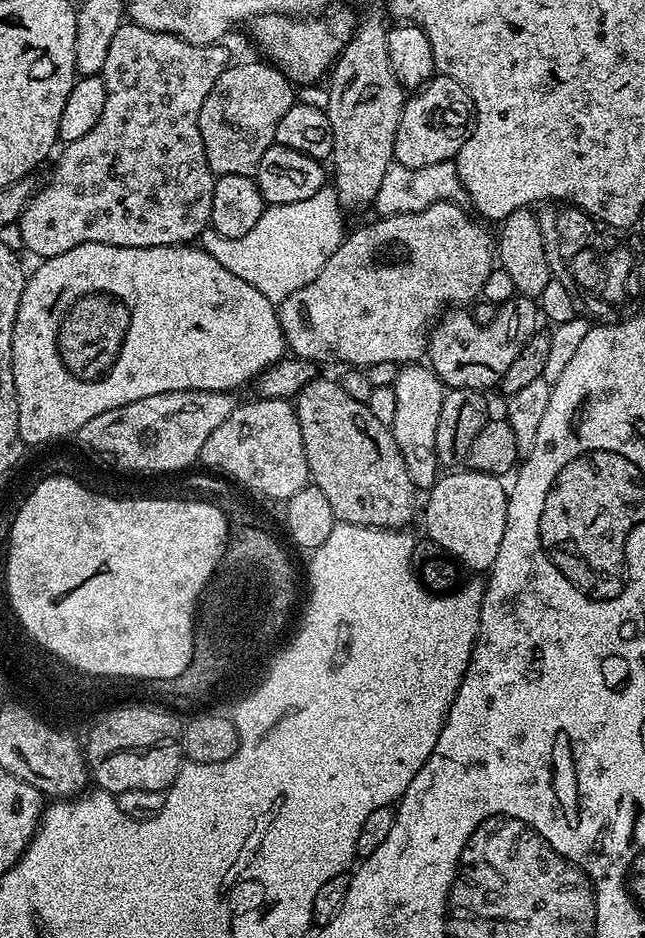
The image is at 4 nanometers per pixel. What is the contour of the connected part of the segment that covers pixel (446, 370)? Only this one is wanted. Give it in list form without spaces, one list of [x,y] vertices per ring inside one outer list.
[[[512,297],[502,306],[502,318],[488,325],[476,324],[467,311],[448,310],[439,317],[428,338],[427,363],[437,378],[448,388],[475,388],[489,390],[503,381],[510,362],[520,355],[522,346],[531,336],[537,335],[538,304],[533,297]]]

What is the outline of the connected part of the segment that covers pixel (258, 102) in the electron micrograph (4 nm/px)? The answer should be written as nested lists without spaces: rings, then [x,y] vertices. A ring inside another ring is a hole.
[[[236,64],[228,67],[214,82],[206,102],[202,102],[202,114],[198,114],[198,130],[202,130],[202,142],[206,146],[206,162],[216,176],[242,174],[252,176],[262,154],[276,143],[278,121],[290,106],[297,103],[297,89],[274,64]]]

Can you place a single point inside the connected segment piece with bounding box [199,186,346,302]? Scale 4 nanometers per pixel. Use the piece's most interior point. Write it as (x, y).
(291, 242)

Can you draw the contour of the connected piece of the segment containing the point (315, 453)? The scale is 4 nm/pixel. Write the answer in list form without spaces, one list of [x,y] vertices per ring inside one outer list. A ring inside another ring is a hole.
[[[317,376],[294,398],[296,417],[303,434],[303,449],[311,481],[330,502],[337,521],[354,526],[400,530],[412,516],[418,490],[410,480],[409,471],[389,425],[378,421],[365,401],[351,398],[337,379]]]

